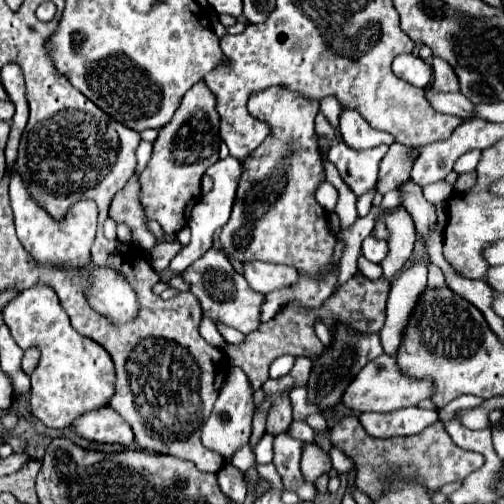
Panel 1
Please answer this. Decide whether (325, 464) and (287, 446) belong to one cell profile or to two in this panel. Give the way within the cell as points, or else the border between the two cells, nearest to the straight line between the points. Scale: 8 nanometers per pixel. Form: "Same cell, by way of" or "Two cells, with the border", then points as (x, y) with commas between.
Two cells, with the border (305, 443), (304, 452), (302, 453), (300, 461), (300, 469), (303, 474), (303, 477), (305, 477), (305, 480), (308, 483), (316, 484)

